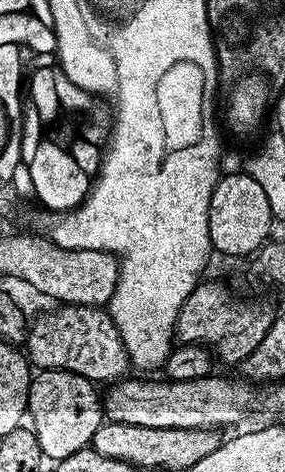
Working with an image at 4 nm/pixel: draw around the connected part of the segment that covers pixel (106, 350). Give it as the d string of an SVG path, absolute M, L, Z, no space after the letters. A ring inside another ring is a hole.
M56 307L56 312L34 321L27 333L25 355L39 370L72 372L92 382L107 380L118 382L128 375L129 352L123 349L124 337L119 335L119 325L103 308Z

